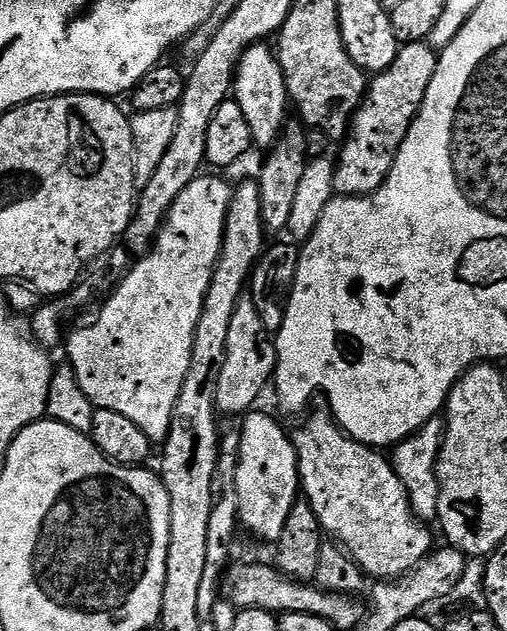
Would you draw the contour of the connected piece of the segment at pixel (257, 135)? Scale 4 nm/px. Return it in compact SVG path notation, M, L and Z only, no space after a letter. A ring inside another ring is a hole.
M266 42L255 43L241 57L235 70L235 85L233 98L237 105L241 105L241 113L245 113L245 121L249 121L251 142L256 148L270 149L275 146L279 136L283 134L288 122L289 96L287 93L287 79L279 64L276 52L267 48Z

